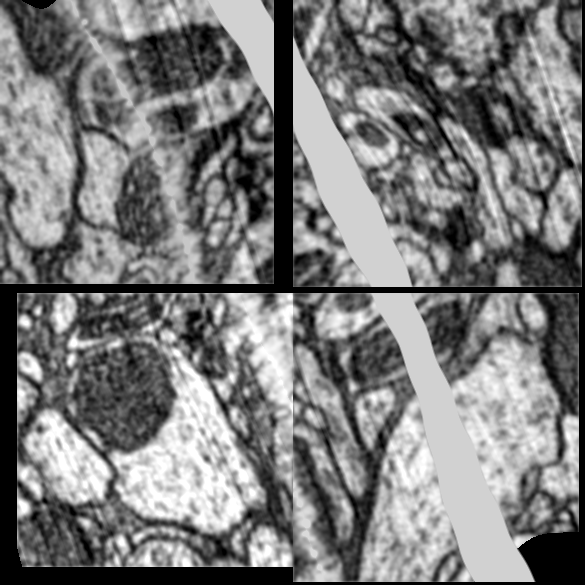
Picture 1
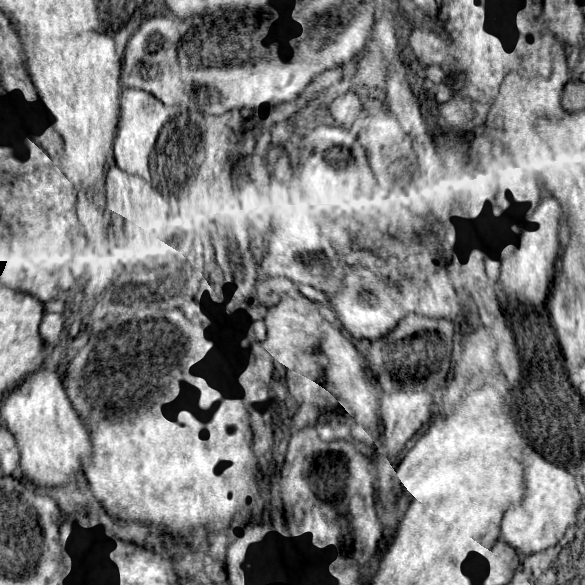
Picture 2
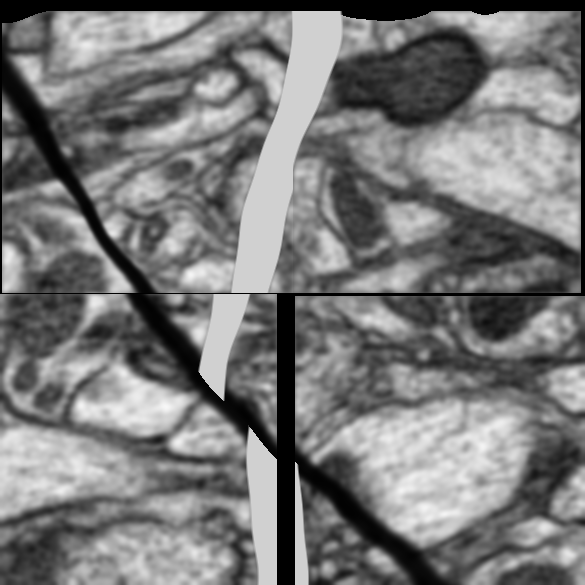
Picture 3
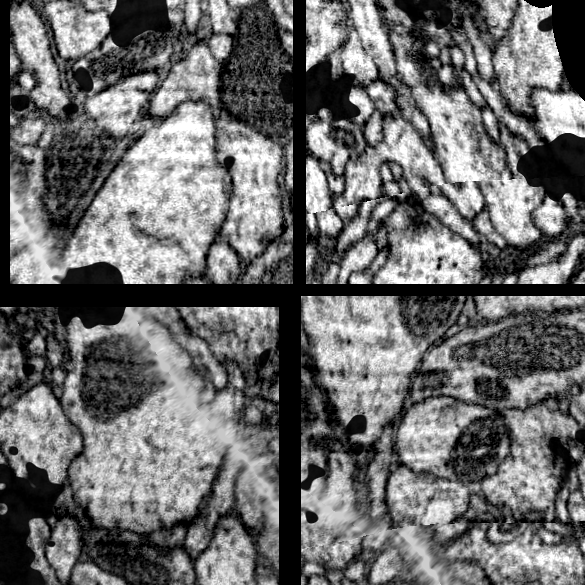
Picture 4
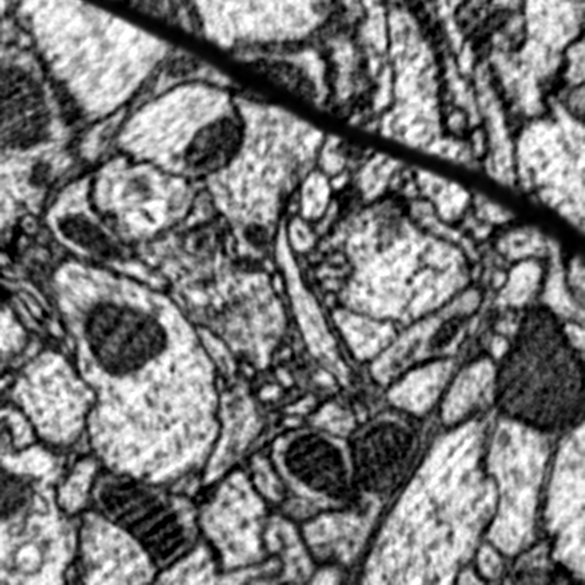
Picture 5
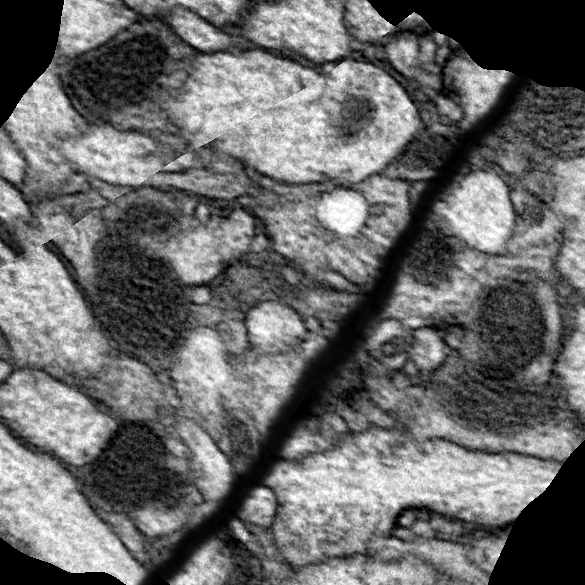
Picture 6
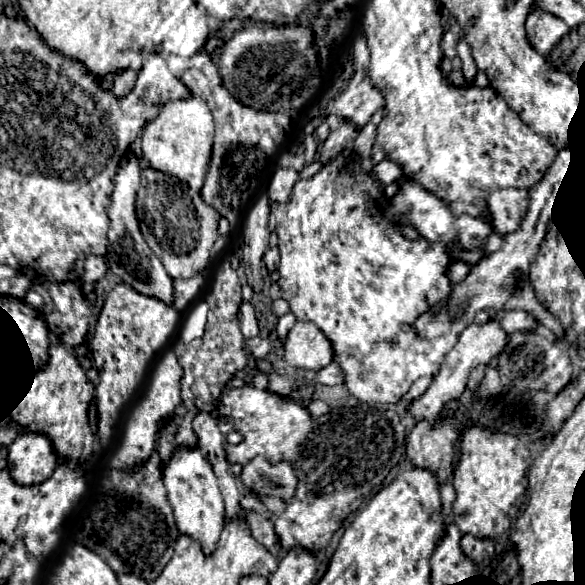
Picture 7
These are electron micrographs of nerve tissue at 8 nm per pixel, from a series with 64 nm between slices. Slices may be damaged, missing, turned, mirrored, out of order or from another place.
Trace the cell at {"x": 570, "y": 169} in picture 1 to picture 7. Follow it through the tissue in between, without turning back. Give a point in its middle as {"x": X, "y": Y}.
{"x": 477, "y": 344}

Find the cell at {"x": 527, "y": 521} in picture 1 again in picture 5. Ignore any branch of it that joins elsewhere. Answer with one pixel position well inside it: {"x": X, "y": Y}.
{"x": 489, "y": 564}

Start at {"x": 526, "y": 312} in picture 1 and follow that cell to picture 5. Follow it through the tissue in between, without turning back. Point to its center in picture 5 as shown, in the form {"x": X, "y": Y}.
{"x": 500, "y": 347}

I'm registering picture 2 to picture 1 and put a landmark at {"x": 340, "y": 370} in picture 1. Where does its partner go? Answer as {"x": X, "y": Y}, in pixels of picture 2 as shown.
{"x": 377, "y": 368}

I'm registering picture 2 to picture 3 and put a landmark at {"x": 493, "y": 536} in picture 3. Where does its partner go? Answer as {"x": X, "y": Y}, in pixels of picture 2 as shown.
{"x": 78, "y": 503}

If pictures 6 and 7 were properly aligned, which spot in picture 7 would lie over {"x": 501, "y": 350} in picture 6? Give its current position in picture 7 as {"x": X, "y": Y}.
{"x": 298, "y": 79}

